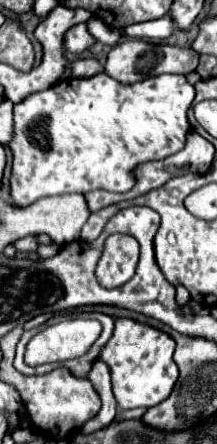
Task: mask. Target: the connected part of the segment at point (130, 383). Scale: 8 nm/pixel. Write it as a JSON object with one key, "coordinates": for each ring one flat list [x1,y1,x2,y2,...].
{"coordinates":[[131,318,115,320,113,336,99,352,99,360,105,362,111,370,111,384,119,410,153,408,171,394,177,380,177,364,173,362,173,352,175,342,169,334]]}

